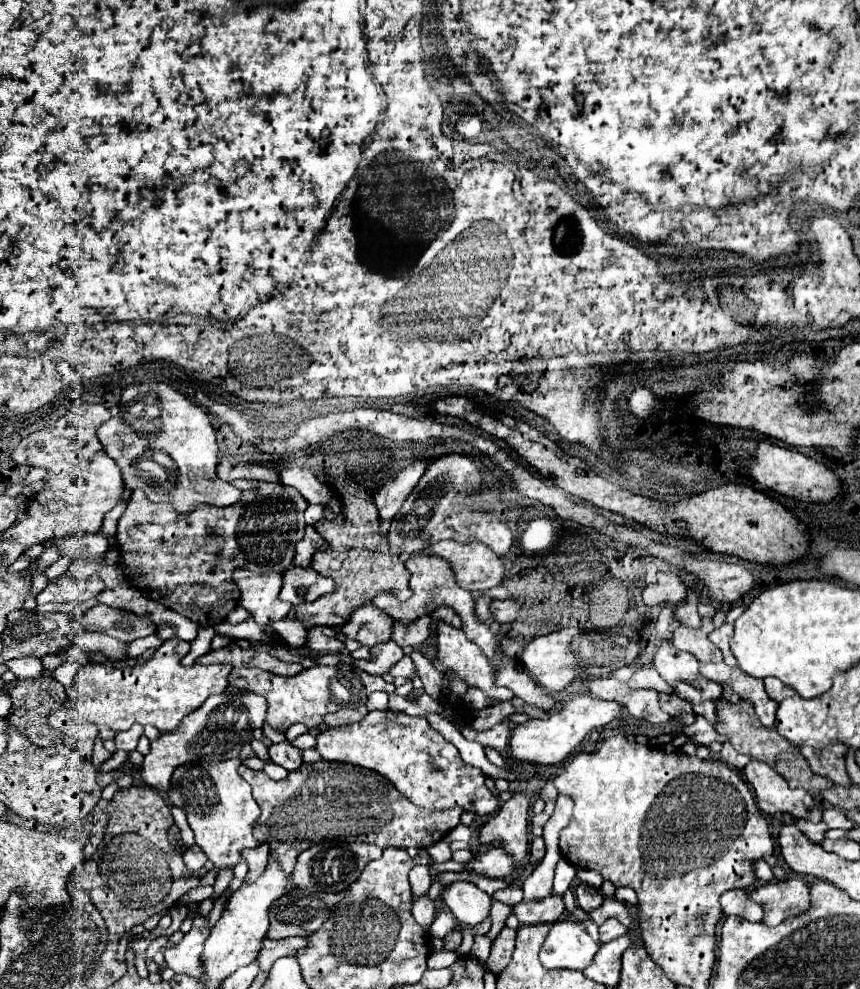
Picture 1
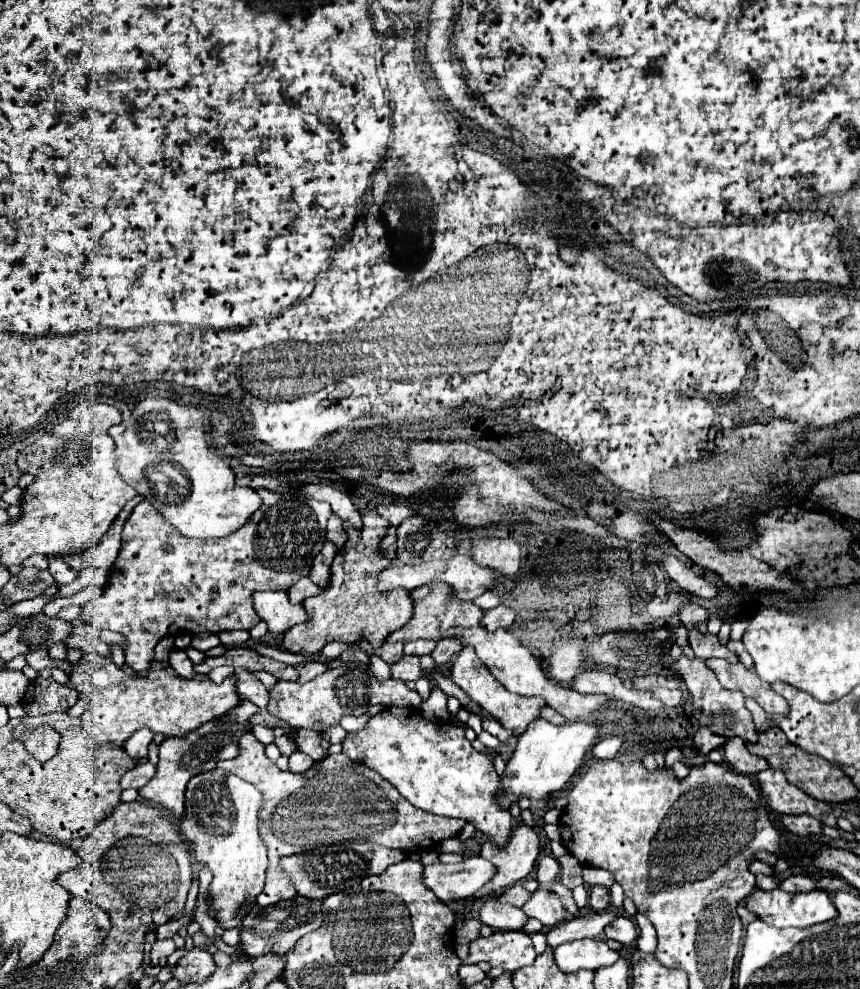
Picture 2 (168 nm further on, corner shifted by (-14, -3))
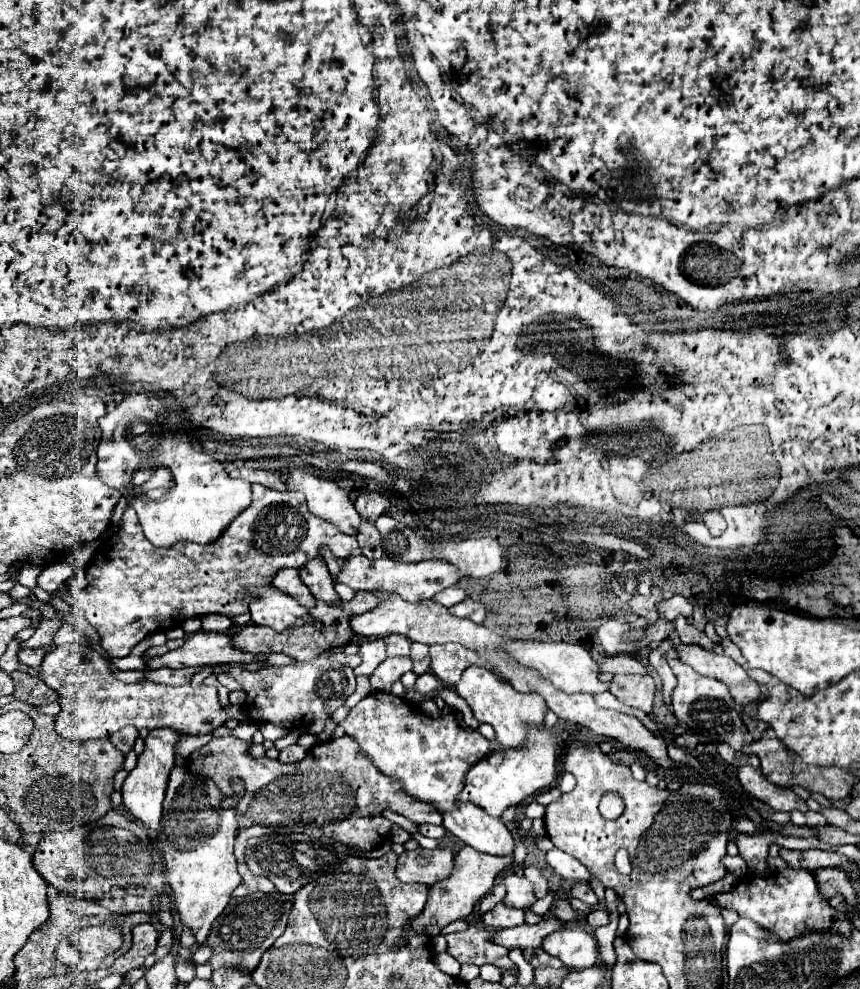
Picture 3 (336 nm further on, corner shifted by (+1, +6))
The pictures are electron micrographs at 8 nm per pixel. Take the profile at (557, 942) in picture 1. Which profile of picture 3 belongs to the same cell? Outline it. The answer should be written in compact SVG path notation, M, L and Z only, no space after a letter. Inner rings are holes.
M562 927L554 933L550 933L544 939L542 949L546 953L550 953L552 957L558 957L560 961L564 961L564 965L568 965L572 969L590 967L598 961L596 939L580 929Z

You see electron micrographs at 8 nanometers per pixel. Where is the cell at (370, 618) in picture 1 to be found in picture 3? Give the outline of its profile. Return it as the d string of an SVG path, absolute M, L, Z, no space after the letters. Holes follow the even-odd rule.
M366 639L364 643L360 643L360 651L358 651L362 665L358 665L354 669L356 675L372 675L374 669L386 659L386 645L384 639Z

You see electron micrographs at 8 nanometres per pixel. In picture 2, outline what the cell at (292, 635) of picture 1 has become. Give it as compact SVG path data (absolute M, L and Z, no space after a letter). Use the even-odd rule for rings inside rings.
M331 642L331 644L327 644L327 646L319 652L319 656L321 656L323 660L335 660L335 658L339 658L339 656L341 656L341 652L343 652L347 647L348 646L346 644Z

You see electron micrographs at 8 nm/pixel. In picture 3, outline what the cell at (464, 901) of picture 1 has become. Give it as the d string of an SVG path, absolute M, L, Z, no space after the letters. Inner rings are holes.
M498 903L494 909L490 909L482 915L482 921L490 929L508 929L508 927L516 927L516 925L524 923L524 911Z

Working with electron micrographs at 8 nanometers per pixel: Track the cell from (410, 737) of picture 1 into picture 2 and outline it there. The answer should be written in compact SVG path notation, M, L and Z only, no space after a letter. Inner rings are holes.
M391 706L369 718L363 730L349 732L343 740L343 752L355 762L379 772L403 798L411 800L413 806L471 822L475 830L489 836L495 846L507 846L513 832L513 818L509 810L497 804L499 776L491 758L471 746L463 728L451 722L427 720L417 708Z

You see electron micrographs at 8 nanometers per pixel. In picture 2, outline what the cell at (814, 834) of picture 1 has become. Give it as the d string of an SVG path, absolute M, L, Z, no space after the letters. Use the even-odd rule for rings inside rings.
M781 816L783 826L797 836L809 836L809 834L821 834L821 822L811 816Z

